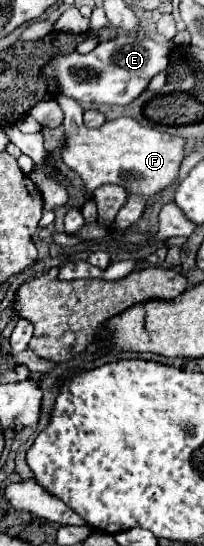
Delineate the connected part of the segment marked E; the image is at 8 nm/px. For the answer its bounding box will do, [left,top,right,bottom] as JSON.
[44,35,170,105]

